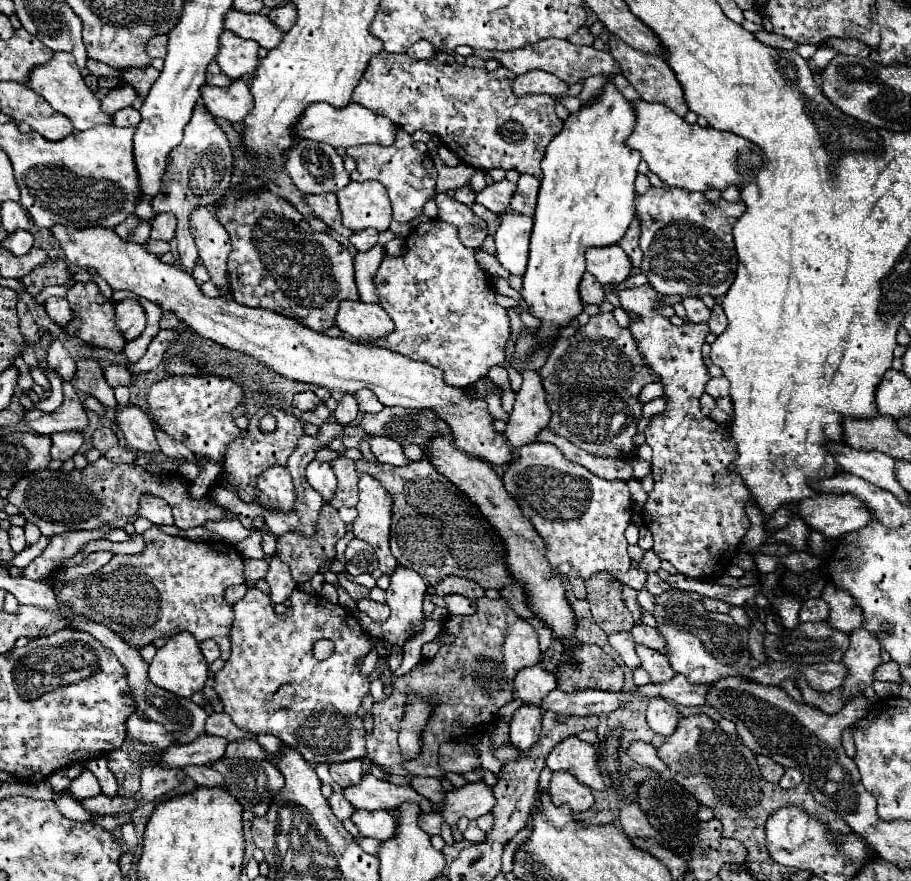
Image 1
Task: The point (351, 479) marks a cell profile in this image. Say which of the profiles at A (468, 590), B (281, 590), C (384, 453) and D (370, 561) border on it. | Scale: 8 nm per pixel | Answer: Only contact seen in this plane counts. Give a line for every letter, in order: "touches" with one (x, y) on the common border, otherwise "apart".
A: apart
B: apart
C: apart
D: apart

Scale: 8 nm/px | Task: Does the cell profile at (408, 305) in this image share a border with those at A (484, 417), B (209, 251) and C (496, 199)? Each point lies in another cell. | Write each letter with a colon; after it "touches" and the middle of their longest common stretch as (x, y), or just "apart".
A: touches (413, 360)
B: apart
C: apart

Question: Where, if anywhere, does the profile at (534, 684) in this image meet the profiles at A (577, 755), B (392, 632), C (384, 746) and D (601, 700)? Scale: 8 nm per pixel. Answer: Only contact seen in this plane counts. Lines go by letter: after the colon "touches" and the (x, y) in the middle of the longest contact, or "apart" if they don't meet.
A: apart
B: apart
C: touches (515, 675)
D: touches (547, 695)

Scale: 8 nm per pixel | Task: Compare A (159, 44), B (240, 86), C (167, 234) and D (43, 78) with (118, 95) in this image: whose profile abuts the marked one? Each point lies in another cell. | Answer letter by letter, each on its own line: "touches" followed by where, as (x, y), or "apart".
A: apart
B: apart
C: apart
D: touches (102, 110)

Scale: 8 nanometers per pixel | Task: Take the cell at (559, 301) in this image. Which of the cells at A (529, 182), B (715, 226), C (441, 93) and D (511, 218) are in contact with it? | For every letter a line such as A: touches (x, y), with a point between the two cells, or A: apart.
A: touches (536, 198)
B: touches (634, 206)
C: touches (545, 151)
D: touches (528, 247)

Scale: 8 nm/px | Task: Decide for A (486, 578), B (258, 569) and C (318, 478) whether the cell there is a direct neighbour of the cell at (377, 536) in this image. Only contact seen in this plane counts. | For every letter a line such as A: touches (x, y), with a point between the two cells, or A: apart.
A: touches (390, 511)
B: apart
C: apart

